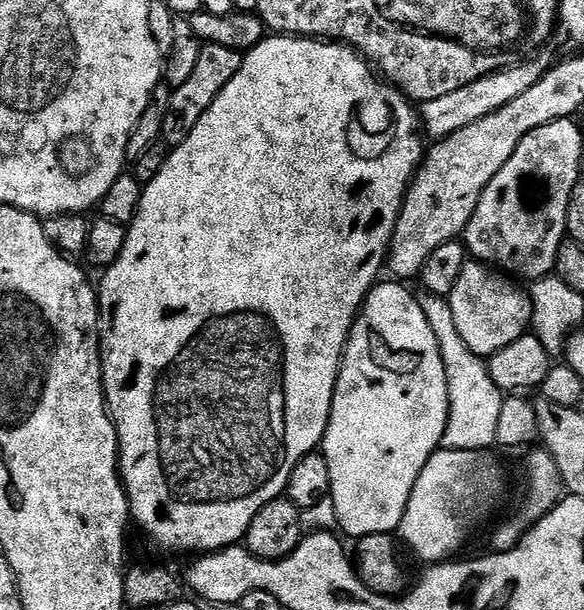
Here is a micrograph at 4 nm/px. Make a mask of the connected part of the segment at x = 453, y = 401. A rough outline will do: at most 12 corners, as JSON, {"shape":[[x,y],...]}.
{"shape":[[447,298],[419,303],[449,384],[442,449],[490,451],[494,424],[471,406],[473,355]]}

